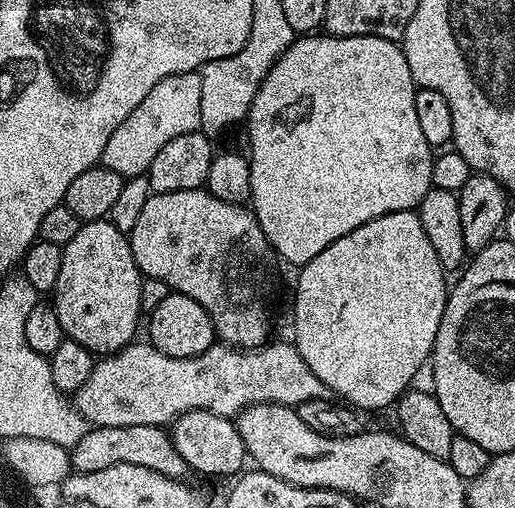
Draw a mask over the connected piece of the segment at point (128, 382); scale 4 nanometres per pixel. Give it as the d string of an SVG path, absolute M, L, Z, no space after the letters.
M135 340L114 354L99 357L92 368L92 376L84 380L82 387L73 395L72 405L84 415L87 423L94 426L160 426L173 423L189 410L207 410L233 419L256 404L271 402L281 406L297 407L308 400L327 397L326 385L304 364L297 346L286 342L274 342L258 346L254 350L239 350L236 346L215 344L200 356L177 358L160 352L146 340Z

